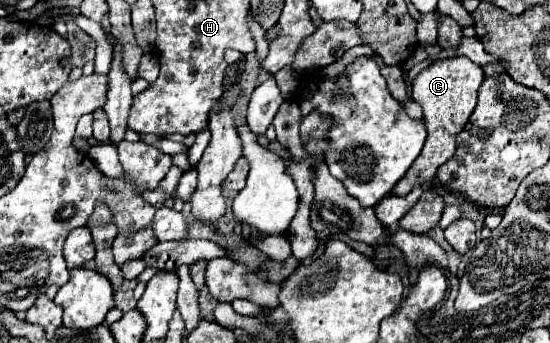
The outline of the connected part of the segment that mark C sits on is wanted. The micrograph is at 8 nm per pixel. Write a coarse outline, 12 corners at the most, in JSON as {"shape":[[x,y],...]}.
{"shape":[[435,60],[411,86],[427,140],[393,194],[435,178],[455,154],[485,74]]}

